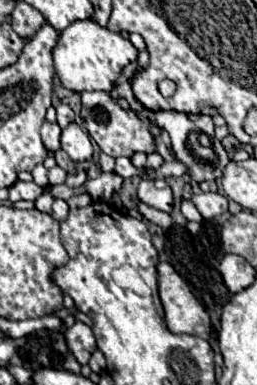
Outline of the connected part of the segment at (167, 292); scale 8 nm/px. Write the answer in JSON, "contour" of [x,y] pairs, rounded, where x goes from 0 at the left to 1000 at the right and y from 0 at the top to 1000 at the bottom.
{"contour":[[[619,683],[619,771],[642,803],[642,834],[673,865],[728,865],[782,881],[821,870],[821,829],[790,787],[743,756],[728,730],[665,694]]]}

